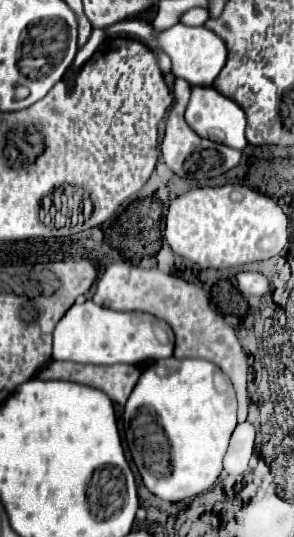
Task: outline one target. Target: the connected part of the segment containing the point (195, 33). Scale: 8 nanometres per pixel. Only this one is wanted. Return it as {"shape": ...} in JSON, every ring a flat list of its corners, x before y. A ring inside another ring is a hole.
{"shape":[[128,18,120,20,116,24,110,24,104,30,106,38,116,38,116,36,126,36,126,38,136,38,144,42,150,50,162,50,166,56,172,60,172,74,178,78,184,78,190,86,212,86,220,70,224,68,228,50,224,42,204,25,189,27,178,23,167,30,156,30,152,22,146,22,142,18]]}

